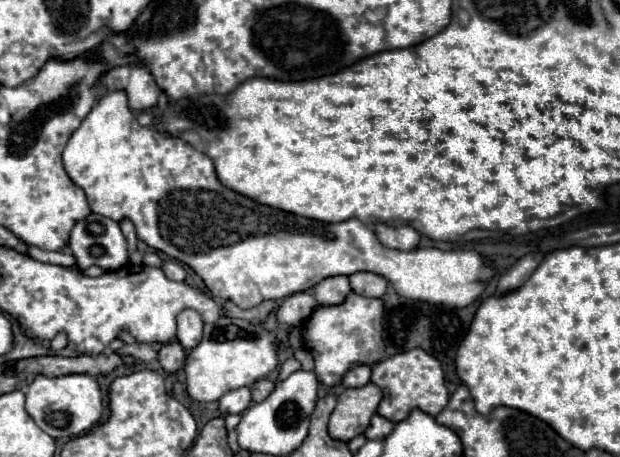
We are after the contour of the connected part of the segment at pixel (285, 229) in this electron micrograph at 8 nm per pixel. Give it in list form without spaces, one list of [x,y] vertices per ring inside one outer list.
[[[108,90],[98,98],[90,114],[66,144],[64,168],[72,182],[84,190],[92,212],[112,220],[130,218],[140,240],[162,250],[170,258],[188,264],[204,280],[212,296],[234,300],[240,308],[254,308],[264,300],[280,300],[296,292],[306,292],[328,276],[350,276],[354,272],[372,272],[386,278],[394,290],[408,300],[430,302],[446,308],[466,308],[486,290],[488,280],[494,276],[494,266],[474,250],[390,250],[382,246],[376,234],[358,218],[338,224],[318,222],[316,226],[316,220],[258,204],[222,186],[212,160],[204,152],[192,148],[182,138],[142,128],[128,108],[128,96],[122,90]]]

